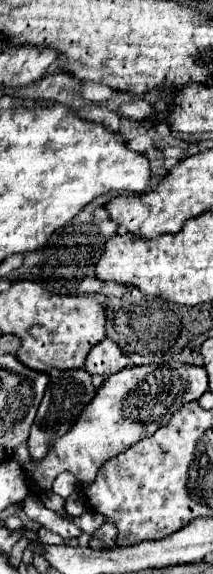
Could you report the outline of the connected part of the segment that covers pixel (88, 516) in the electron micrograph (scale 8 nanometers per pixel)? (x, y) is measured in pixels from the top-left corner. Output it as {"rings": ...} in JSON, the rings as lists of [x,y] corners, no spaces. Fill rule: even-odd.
{"rings":[[[88,510],[84,516],[78,516],[78,518],[72,518],[74,524],[78,524],[82,528],[82,532],[88,532],[92,534],[92,530],[98,530],[100,524],[104,524],[106,516],[102,516],[100,512],[94,512],[94,510]]]}

